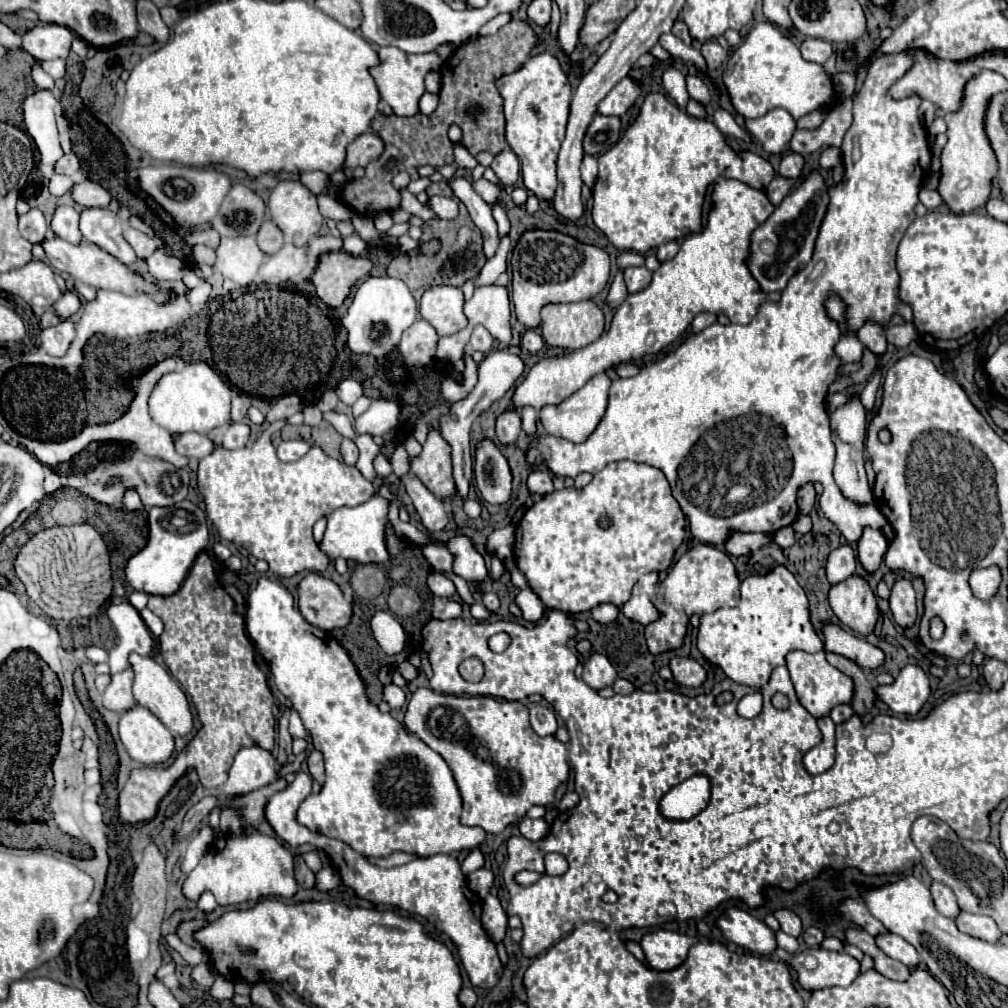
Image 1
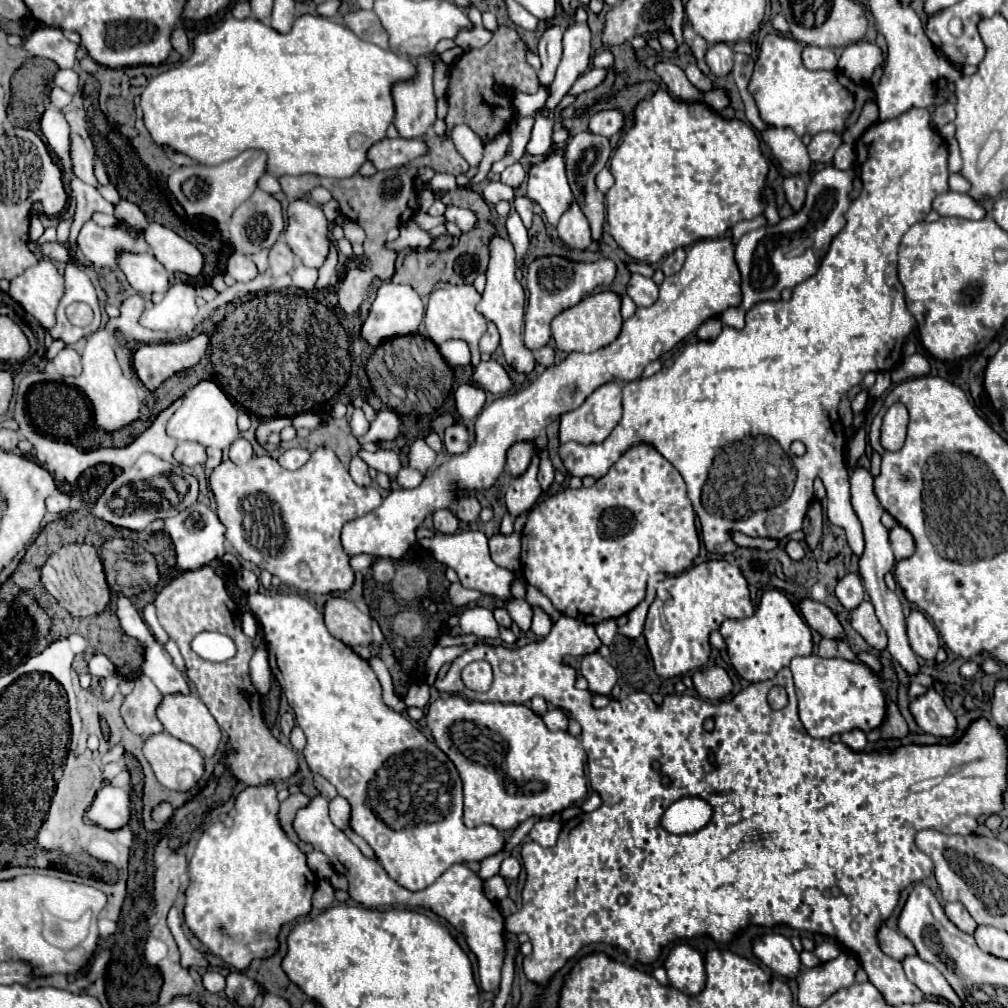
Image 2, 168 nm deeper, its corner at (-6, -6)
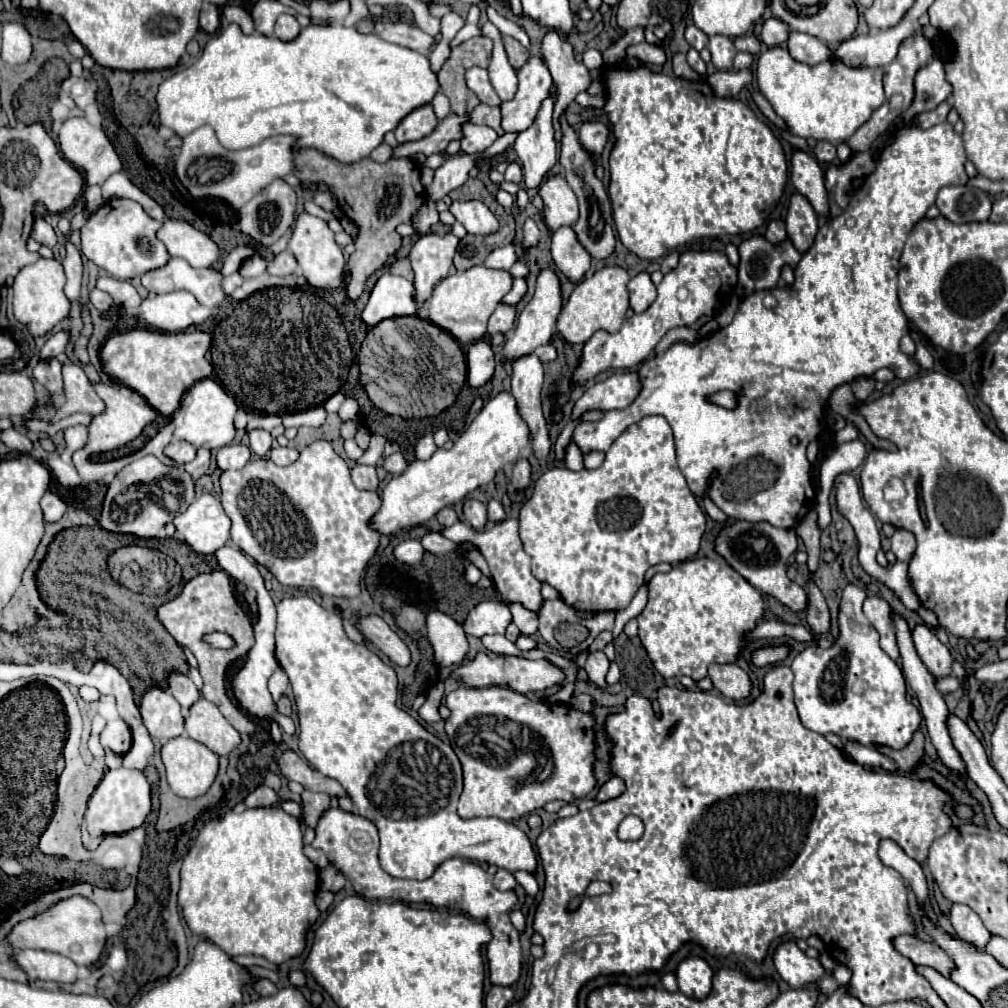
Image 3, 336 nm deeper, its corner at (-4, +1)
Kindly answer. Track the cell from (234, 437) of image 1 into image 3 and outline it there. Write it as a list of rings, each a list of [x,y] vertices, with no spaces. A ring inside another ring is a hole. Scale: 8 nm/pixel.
[[[228,444],[218,450],[216,462],[220,470],[238,470],[250,460],[250,448],[244,444]]]

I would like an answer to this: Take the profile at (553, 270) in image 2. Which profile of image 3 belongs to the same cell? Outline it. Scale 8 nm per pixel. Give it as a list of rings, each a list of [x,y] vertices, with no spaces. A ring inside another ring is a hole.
[[[540,270],[538,280],[536,280],[536,292],[532,296],[532,300],[524,306],[524,310],[518,316],[516,328],[508,334],[506,342],[504,342],[504,360],[522,356],[522,354],[530,354],[534,352],[540,344],[548,344],[552,334],[554,334],[554,326],[556,326],[556,318],[562,310],[562,288],[560,288],[560,278],[556,276],[554,270]]]

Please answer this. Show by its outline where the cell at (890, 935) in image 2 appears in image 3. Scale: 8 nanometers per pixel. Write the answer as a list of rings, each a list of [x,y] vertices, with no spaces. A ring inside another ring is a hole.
[[[910,934],[896,936],[892,940],[892,944],[900,954],[910,958],[914,964],[932,966],[938,972],[942,972],[944,976],[950,974],[950,958],[946,958],[946,954],[942,954],[942,950],[938,950],[938,946],[934,946],[930,942],[924,942],[916,936],[910,936]]]

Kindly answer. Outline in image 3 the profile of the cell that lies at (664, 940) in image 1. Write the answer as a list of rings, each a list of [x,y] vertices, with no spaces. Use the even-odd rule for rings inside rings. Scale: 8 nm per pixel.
[[[688,956],[676,968],[676,980],[682,994],[690,998],[704,998],[712,988],[712,968],[704,958]]]

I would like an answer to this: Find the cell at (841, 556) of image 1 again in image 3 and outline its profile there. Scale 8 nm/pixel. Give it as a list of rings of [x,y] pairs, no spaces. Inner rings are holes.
[[[848,584],[840,602],[840,638],[836,646],[822,650],[808,646],[792,660],[794,696],[802,724],[818,734],[834,732],[860,744],[884,744],[902,748],[920,726],[918,708],[906,700],[906,682],[900,666],[880,648],[876,630],[862,614],[866,592]]]

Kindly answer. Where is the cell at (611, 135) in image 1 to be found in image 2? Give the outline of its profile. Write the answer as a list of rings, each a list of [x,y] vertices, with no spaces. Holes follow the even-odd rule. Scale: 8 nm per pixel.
[[[584,131],[584,133],[574,135],[568,141],[564,155],[566,155],[566,175],[568,175],[568,181],[570,181],[574,199],[580,205],[580,211],[586,215],[586,219],[590,223],[592,239],[600,241],[602,231],[604,231],[604,223],[606,223],[606,209],[604,209],[604,193],[600,193],[598,187],[596,187],[596,175],[600,173],[600,169],[606,167],[606,163],[610,159],[610,143],[608,143],[606,137],[592,135],[590,131]]]

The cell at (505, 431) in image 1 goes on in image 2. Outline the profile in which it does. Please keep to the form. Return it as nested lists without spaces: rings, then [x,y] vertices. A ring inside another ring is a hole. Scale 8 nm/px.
[[[516,443],[510,447],[508,451],[508,469],[512,473],[512,477],[520,477],[528,465],[530,465],[530,459],[532,459],[532,443]]]

